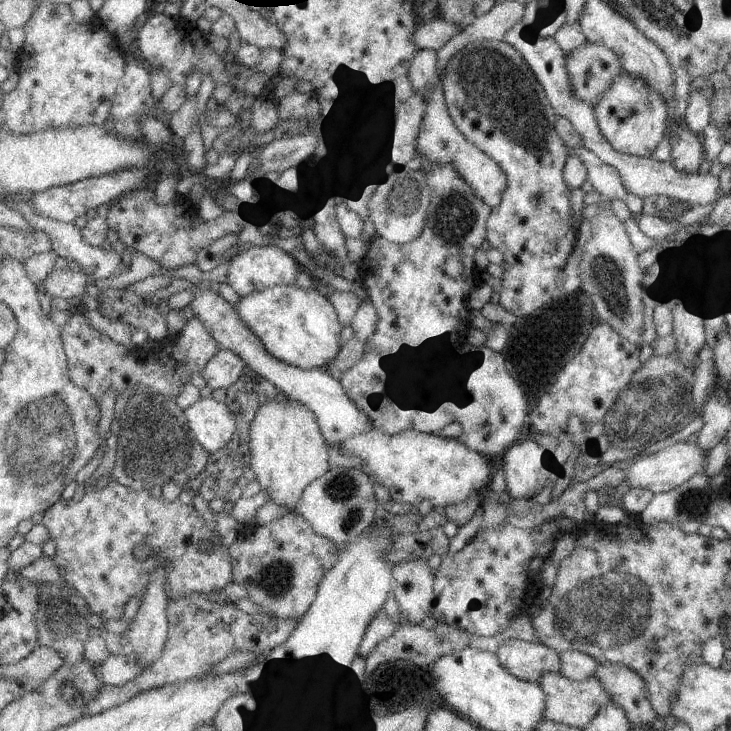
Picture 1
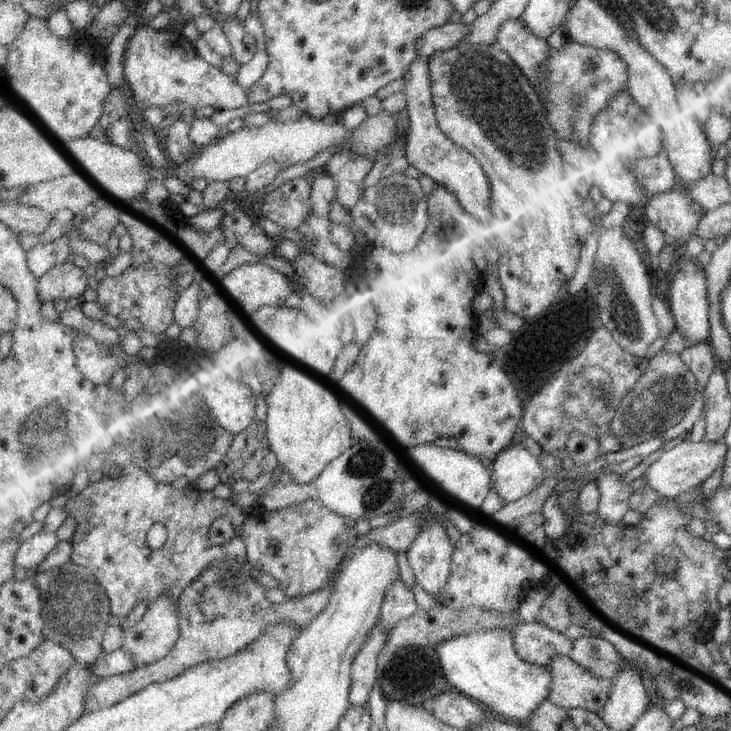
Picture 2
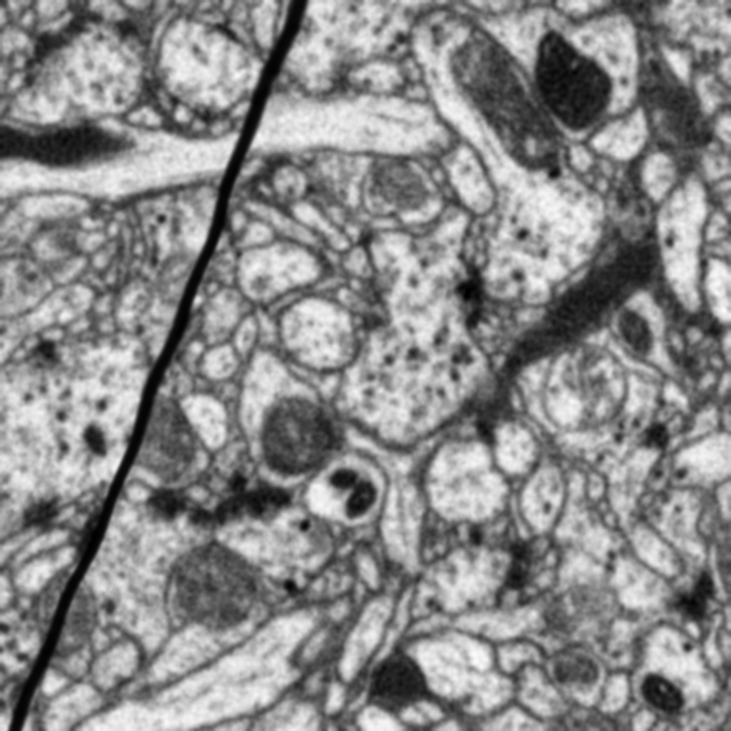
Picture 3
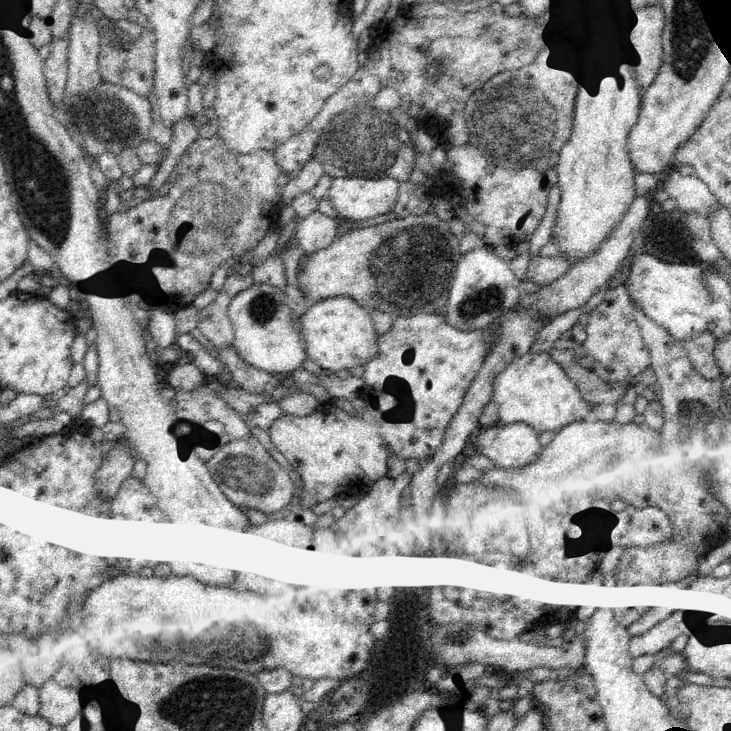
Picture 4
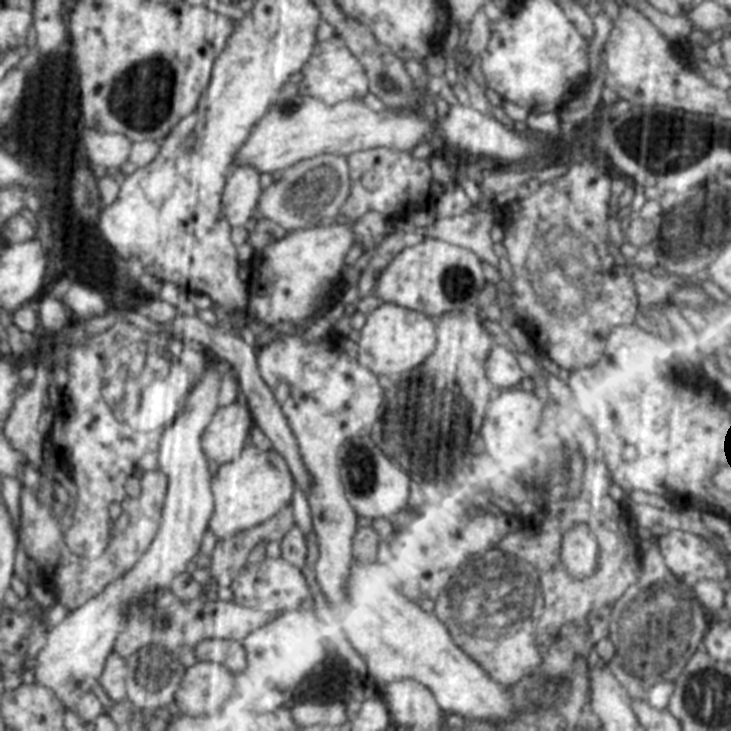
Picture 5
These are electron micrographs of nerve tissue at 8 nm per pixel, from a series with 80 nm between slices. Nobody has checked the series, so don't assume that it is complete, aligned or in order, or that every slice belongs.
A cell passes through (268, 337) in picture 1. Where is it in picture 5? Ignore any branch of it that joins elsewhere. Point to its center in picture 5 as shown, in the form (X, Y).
(393, 339)

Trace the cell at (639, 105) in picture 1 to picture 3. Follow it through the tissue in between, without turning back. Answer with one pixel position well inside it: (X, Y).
(621, 139)

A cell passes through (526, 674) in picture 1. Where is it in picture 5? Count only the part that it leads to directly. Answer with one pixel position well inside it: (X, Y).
(222, 651)

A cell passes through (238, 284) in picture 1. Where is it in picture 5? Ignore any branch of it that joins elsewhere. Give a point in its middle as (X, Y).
(431, 277)

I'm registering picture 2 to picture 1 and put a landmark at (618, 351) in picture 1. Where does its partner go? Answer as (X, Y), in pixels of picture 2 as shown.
(618, 355)

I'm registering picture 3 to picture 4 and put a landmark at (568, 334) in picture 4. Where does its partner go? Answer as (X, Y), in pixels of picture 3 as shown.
(434, 545)

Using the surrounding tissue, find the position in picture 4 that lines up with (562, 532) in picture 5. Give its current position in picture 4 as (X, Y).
(424, 93)

